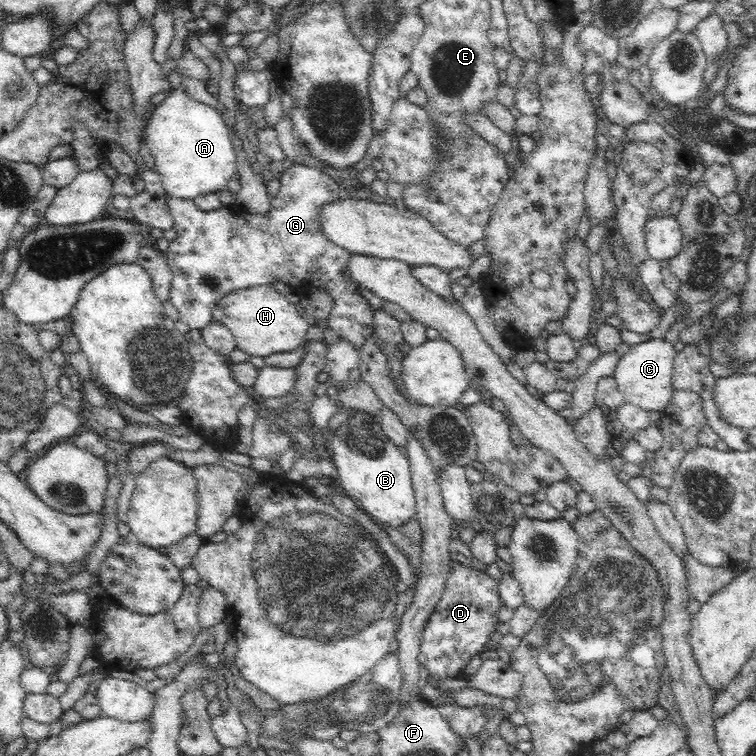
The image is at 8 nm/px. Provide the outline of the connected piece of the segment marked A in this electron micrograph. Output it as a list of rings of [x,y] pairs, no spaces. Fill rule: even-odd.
[[[174,89],[152,112],[144,142],[154,157],[162,186],[170,197],[193,199],[226,190],[226,183],[237,174],[234,144],[226,121],[211,105]]]

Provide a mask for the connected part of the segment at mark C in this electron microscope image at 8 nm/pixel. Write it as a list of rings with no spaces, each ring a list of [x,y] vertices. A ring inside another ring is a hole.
[[[651,338],[644,342],[630,345],[628,352],[619,355],[612,378],[625,402],[640,406],[648,412],[665,408],[671,400],[672,372],[676,356],[673,344],[664,338]]]

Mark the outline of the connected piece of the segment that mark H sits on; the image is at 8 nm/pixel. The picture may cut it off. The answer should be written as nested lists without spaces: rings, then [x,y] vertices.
[[[269,286],[237,290],[222,298],[225,317],[221,323],[230,329],[236,346],[250,356],[263,357],[294,350],[307,342],[306,330],[310,321],[300,316],[296,306],[288,302],[288,299]]]

